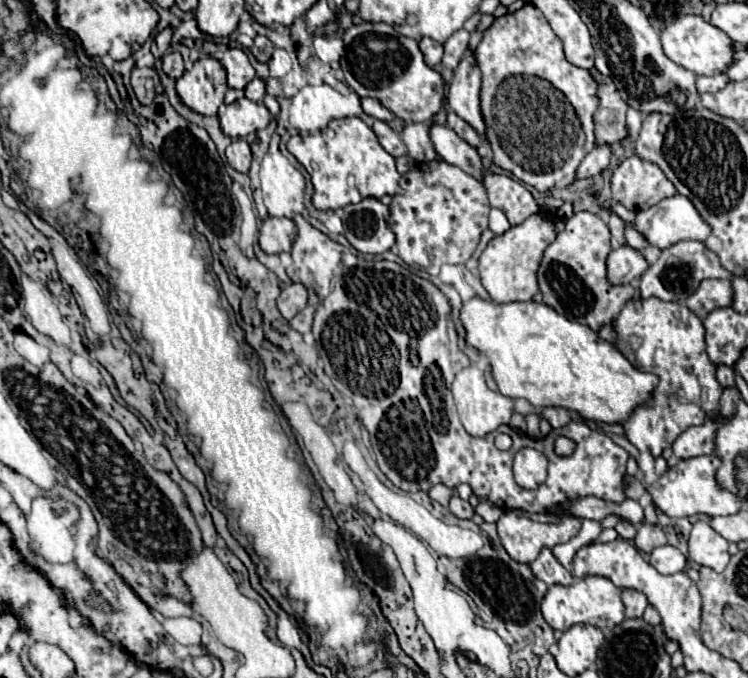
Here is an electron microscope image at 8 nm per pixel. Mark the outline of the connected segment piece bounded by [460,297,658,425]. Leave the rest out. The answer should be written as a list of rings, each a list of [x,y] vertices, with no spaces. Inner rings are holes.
[[[480,297],[464,303],[460,311],[462,325],[466,329],[466,343],[486,353],[492,363],[494,379],[500,387],[500,393],[506,397],[524,397],[534,407],[564,407],[570,411],[578,411],[586,421],[600,423],[624,423],[638,405],[644,405],[652,391],[658,385],[658,377],[654,373],[638,371],[612,343],[598,337],[588,325],[580,325],[576,321],[568,321],[564,315],[556,313],[544,303],[506,303],[496,305],[492,301],[484,301]]]

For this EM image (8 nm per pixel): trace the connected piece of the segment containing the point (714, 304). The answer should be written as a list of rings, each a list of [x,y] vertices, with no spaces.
[[[706,279],[700,283],[698,291],[686,299],[692,313],[704,319],[714,309],[724,309],[732,305],[732,283],[730,279]]]

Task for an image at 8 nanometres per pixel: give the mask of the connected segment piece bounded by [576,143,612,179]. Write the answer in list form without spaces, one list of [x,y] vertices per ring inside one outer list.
[[[604,143],[604,145],[596,145],[596,147],[584,157],[582,165],[578,167],[576,177],[578,177],[578,179],[586,179],[586,177],[594,177],[594,175],[602,173],[602,171],[608,167],[608,163],[610,163],[610,155],[612,155],[610,145],[606,145],[606,143]]]

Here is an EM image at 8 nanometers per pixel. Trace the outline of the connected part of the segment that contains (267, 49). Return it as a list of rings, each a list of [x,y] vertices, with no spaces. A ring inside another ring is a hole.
[[[258,35],[258,37],[254,39],[254,47],[252,47],[250,51],[252,51],[252,55],[254,55],[260,63],[266,63],[266,61],[272,57],[272,53],[274,53],[274,45],[268,41],[268,37]]]

